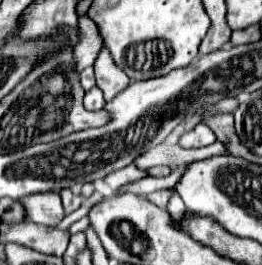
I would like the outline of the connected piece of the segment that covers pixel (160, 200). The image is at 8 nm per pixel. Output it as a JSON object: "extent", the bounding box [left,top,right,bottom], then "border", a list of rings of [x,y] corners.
{"extent":[146,188,172,208],"border":[[[168,188],[168,190],[158,190],[158,192],[152,192],[152,194],[148,194],[146,196],[146,200],[148,202],[152,202],[152,204],[156,204],[158,208],[166,208],[166,204],[170,202],[170,198],[172,198],[172,188]]]}

